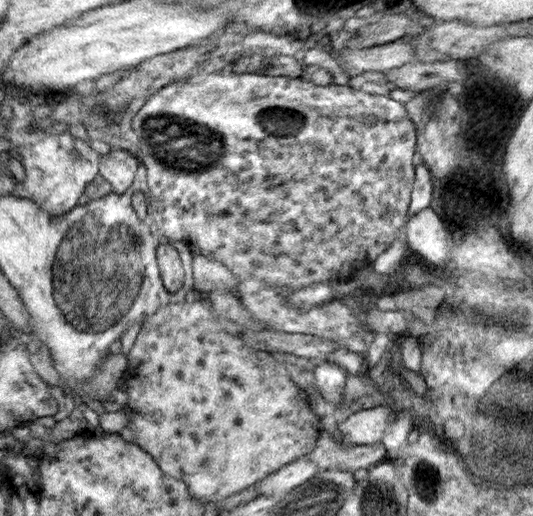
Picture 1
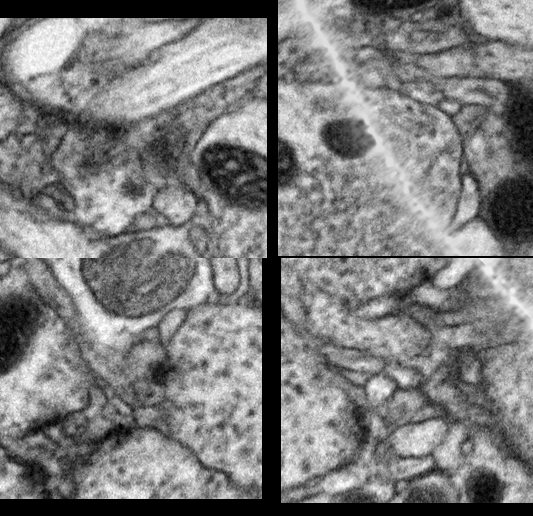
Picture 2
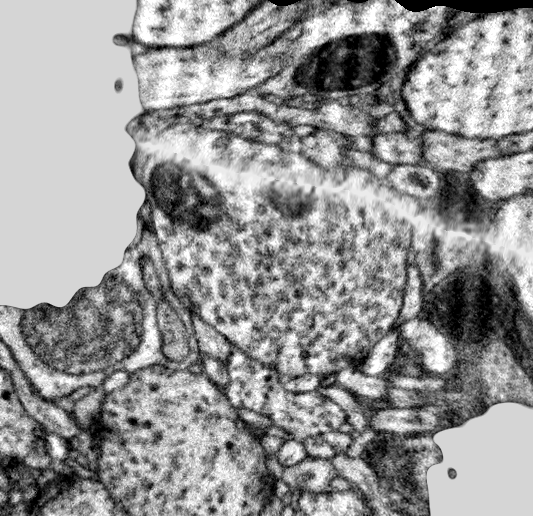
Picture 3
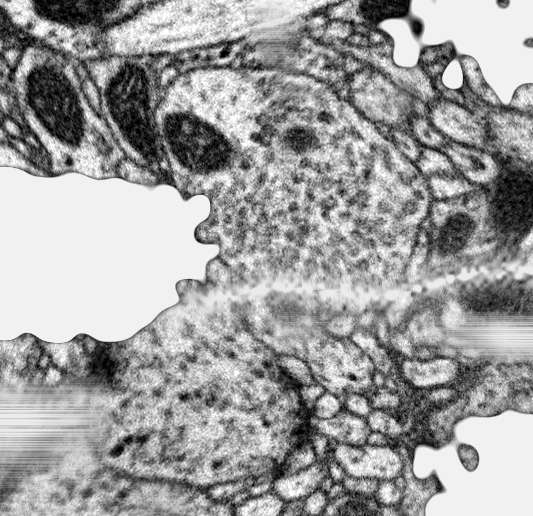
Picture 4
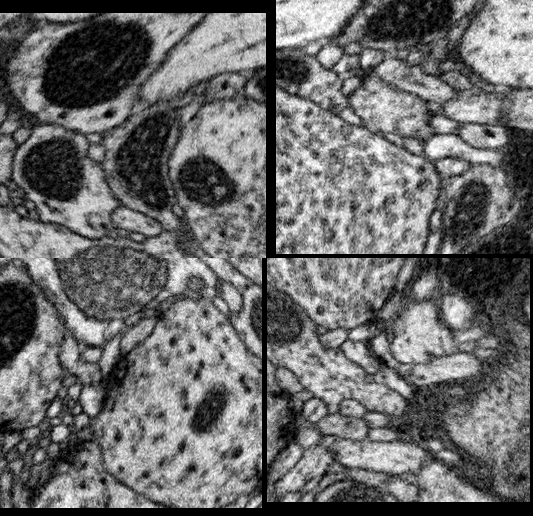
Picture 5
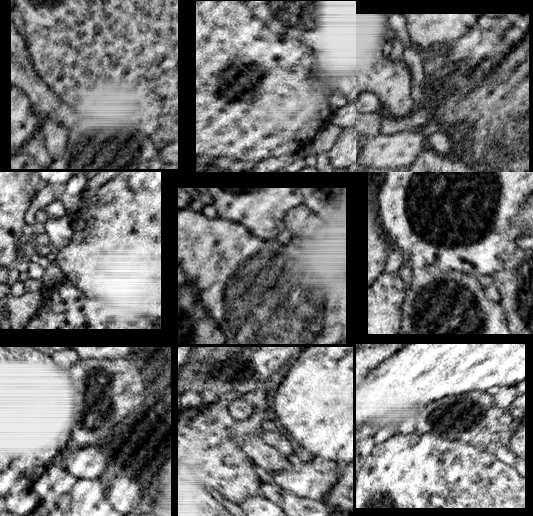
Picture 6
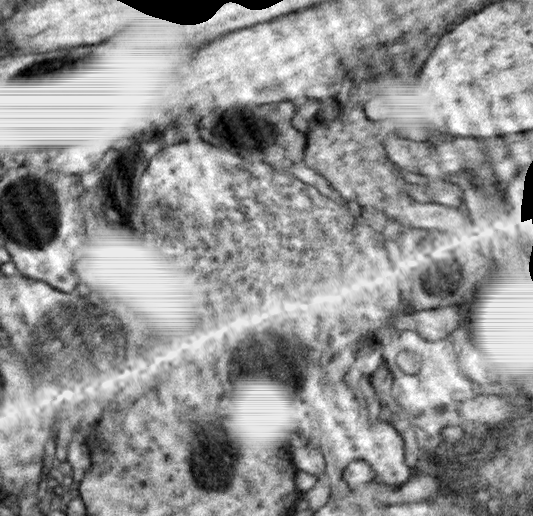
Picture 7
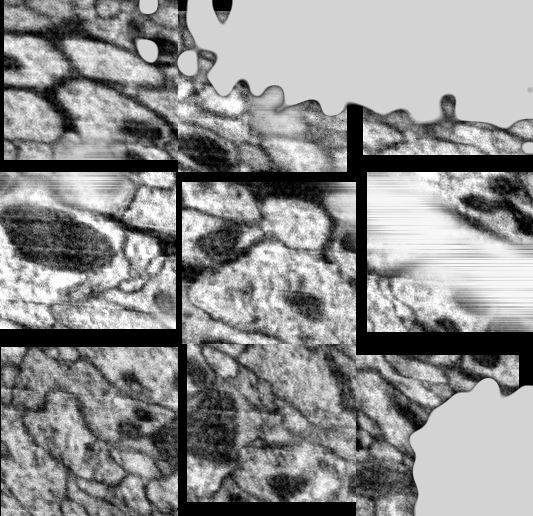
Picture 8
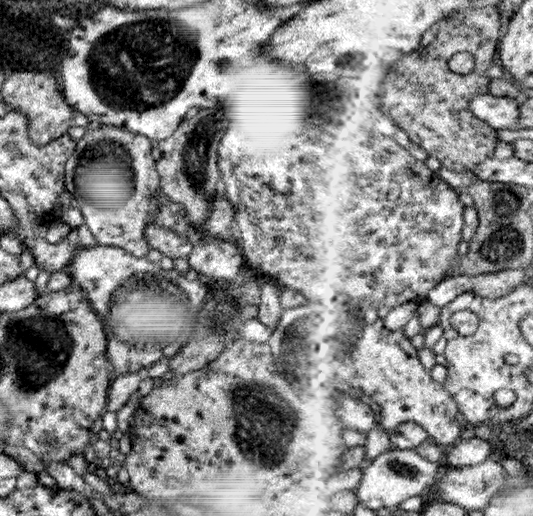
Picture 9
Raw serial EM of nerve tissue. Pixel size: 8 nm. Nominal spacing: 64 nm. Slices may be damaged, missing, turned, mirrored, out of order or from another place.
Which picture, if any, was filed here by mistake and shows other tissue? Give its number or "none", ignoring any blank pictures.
8

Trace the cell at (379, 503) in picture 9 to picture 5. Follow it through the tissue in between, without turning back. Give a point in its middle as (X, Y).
(316, 460)

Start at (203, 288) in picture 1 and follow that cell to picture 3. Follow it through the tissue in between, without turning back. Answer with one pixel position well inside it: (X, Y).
(213, 344)

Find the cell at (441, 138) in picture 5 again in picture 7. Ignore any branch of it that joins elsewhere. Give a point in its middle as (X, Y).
(406, 212)

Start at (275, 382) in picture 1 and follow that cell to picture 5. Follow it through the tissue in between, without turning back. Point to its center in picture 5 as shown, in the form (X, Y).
(186, 414)

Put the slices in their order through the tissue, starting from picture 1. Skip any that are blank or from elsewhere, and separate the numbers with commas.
1, 2, 3, 4, 5, 6, 7, 9

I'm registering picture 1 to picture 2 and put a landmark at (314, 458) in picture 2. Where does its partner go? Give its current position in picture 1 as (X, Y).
(264, 455)

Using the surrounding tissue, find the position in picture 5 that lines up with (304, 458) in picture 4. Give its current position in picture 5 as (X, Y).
(288, 460)

